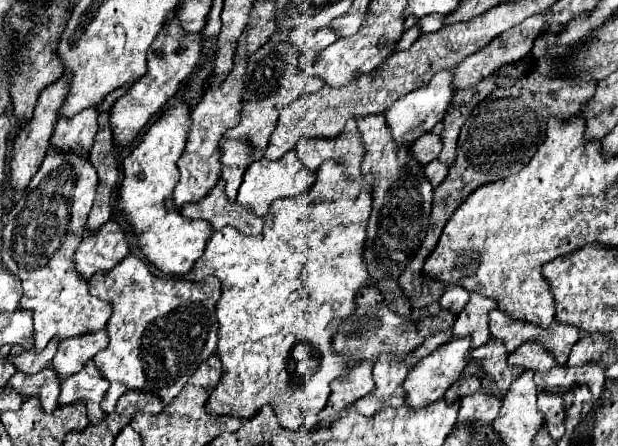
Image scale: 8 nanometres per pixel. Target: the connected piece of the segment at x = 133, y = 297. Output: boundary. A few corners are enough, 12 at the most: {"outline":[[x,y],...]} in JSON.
{"outline":[[128,255],[96,273],[112,305],[94,365],[168,405],[216,351],[220,289]]}

